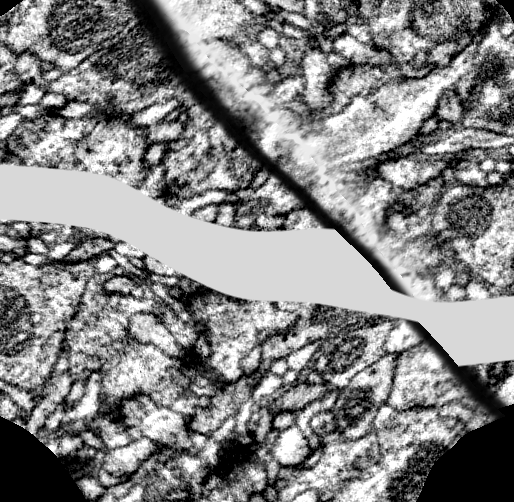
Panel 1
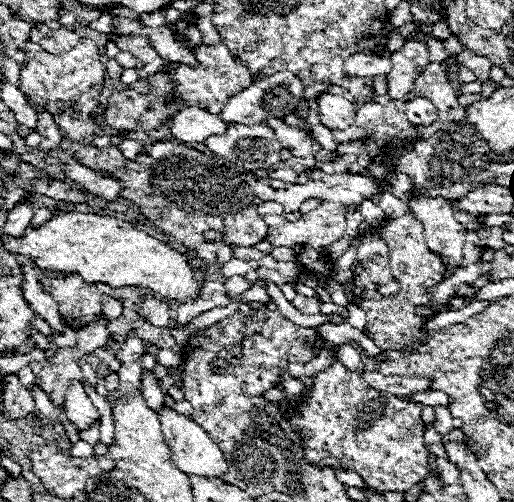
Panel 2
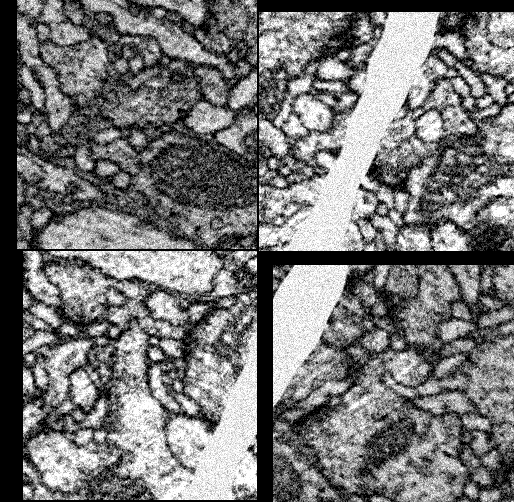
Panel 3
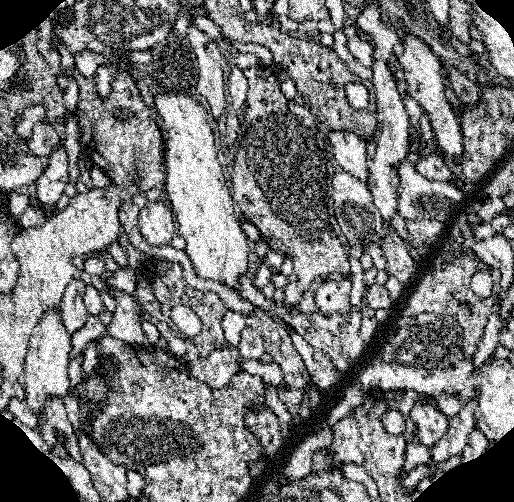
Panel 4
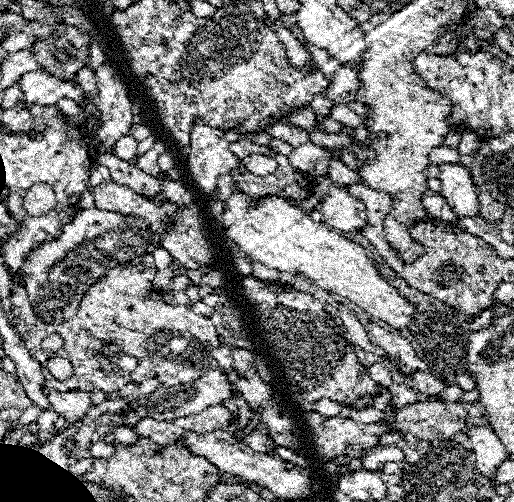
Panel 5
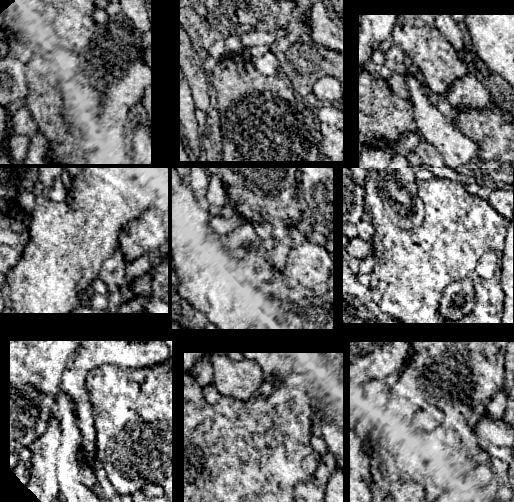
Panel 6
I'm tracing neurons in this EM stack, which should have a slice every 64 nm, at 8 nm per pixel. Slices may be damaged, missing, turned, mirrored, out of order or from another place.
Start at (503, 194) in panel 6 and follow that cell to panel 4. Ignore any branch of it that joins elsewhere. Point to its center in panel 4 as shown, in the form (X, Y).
(496, 251)

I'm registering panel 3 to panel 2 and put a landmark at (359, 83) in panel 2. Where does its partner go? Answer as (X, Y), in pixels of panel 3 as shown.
(336, 85)

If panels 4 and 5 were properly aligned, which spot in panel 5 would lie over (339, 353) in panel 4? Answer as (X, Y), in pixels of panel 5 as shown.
(172, 218)

